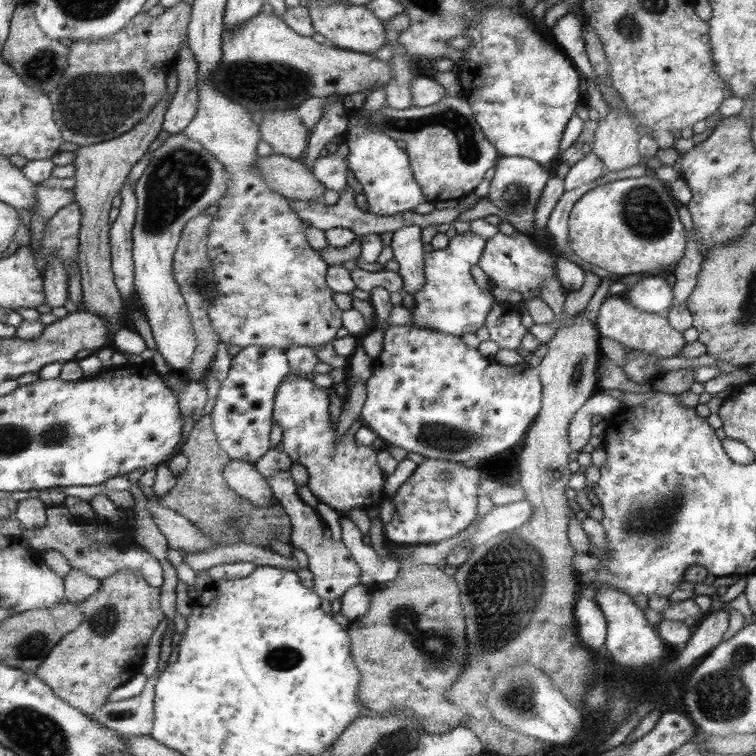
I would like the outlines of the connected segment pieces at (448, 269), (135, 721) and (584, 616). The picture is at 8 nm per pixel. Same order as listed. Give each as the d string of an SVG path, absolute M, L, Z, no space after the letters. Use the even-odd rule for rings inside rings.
M466 231L448 238L445 248L433 249L424 254L424 285L414 294L412 324L447 334L461 336L464 332L474 333L485 325L487 313L494 304L492 291L477 287L471 277L472 266L481 260L486 240L478 234Z
M156 671L147 677L143 690L137 696L119 702L107 701L93 718L120 736L150 735L154 721L152 686L155 685L159 674L160 671Z
M580 598L575 604L575 619L578 620L578 637L589 650L599 648L605 642L606 621L594 600Z

